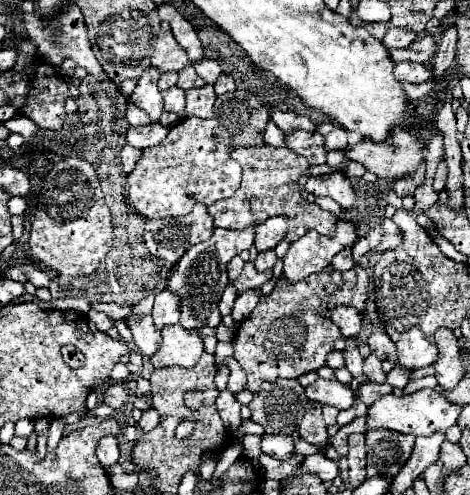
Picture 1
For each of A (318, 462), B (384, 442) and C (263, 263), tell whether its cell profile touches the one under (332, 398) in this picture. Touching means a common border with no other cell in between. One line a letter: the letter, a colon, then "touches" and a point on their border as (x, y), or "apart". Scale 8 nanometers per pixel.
A: apart
B: apart
C: apart

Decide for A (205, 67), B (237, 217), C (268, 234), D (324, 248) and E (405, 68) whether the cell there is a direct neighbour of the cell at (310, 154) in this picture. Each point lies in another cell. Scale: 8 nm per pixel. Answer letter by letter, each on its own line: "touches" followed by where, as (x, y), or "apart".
A: apart
B: touches (299, 155)
C: apart
D: apart
E: apart

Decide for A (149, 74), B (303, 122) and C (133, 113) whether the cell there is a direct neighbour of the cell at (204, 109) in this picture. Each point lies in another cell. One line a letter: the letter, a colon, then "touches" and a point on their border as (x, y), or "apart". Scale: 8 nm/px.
A: apart
B: apart
C: apart

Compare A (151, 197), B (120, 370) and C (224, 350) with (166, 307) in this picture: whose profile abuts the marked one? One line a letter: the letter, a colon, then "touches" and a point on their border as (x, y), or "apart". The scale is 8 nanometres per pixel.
A: apart
B: apart
C: apart

